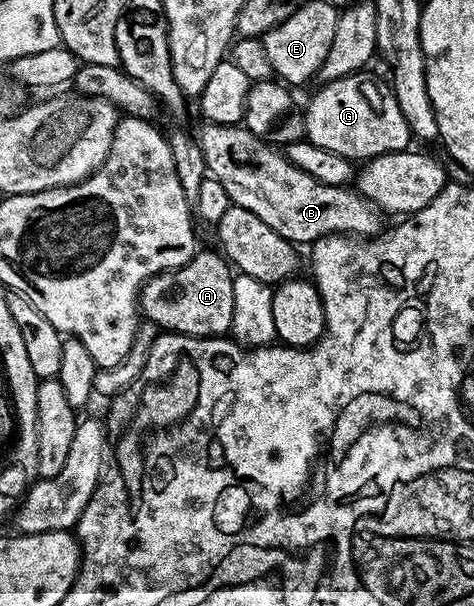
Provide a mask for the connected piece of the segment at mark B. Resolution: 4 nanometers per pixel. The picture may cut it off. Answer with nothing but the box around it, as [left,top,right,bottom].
[195,122,382,244]

